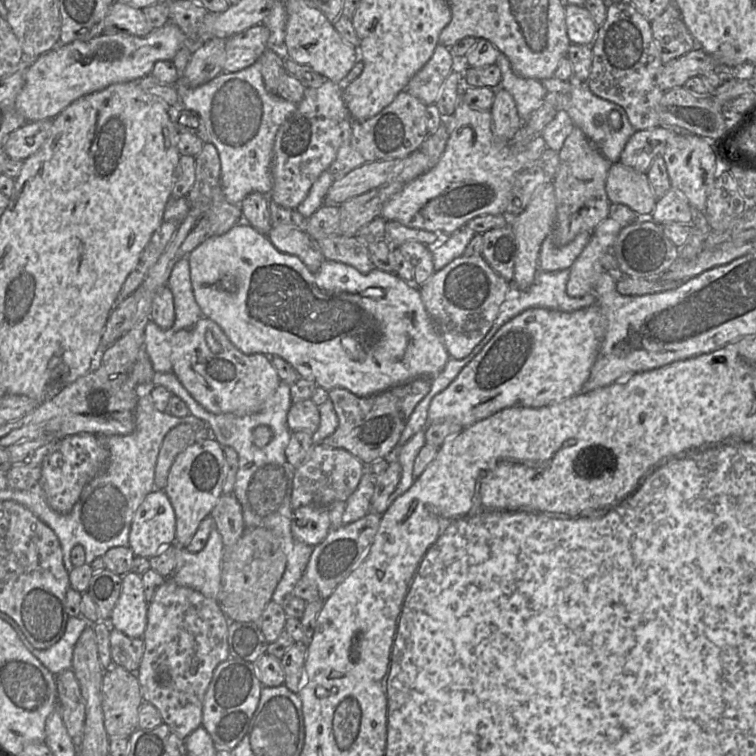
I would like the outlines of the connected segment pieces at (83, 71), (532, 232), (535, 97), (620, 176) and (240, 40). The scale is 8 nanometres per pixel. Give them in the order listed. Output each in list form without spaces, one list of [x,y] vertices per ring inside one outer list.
[[[174,23],[154,29],[145,37],[127,33],[103,33],[87,41],[58,44],[54,49],[37,57],[27,68],[25,83],[16,97],[16,111],[27,123],[53,119],[77,99],[106,87],[150,75],[157,61],[172,61],[183,47],[194,49],[182,30]]]
[[[552,182],[544,185],[530,200],[527,207],[517,216],[512,216],[510,227],[514,233],[517,253],[512,285],[521,290],[528,289],[534,282],[538,271],[538,260],[543,241],[549,235],[556,217],[556,198]]]
[[[502,53],[495,64],[501,71],[501,85],[513,97],[523,122],[541,105],[547,91],[539,80],[519,76]]]
[[[620,162],[612,163],[605,189],[611,203],[624,204],[640,217],[652,217],[657,198],[646,173],[638,172]]]
[[[258,24],[226,40],[223,72],[233,73],[253,65],[267,49],[269,30]]]

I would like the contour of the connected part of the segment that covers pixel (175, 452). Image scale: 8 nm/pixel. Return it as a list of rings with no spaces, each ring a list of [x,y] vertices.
[[[180,424],[172,428],[164,437],[155,467],[155,489],[164,490],[170,468],[176,457],[187,447],[196,443],[197,426]]]

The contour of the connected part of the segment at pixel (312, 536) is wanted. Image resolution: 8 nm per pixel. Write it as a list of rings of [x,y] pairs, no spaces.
[[[302,506],[293,510],[291,532],[297,541],[315,547],[327,537],[330,530],[327,507]]]

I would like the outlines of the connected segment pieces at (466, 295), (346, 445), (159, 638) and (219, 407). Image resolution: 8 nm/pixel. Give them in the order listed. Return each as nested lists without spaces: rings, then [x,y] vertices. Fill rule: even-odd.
[[[464,254],[434,271],[418,286],[423,304],[451,358],[474,357],[496,332],[494,320],[510,285],[481,256]]]
[[[419,377],[371,396],[358,396],[344,388],[331,389],[329,396],[339,424],[332,435],[318,444],[347,450],[366,465],[386,458],[397,445],[411,414],[430,387],[429,378]]]
[[[172,576],[168,577],[167,580],[156,589],[152,599],[149,601],[148,610],[147,610],[147,626],[142,636],[142,640],[144,642],[144,653],[141,663],[136,671],[136,676],[140,684],[141,695],[143,697],[144,702],[150,703],[153,706],[155,706],[162,717],[163,724],[169,726],[171,729],[175,731],[175,733],[179,737],[183,739],[201,726],[202,713],[203,713],[203,700],[204,700],[205,692],[213,677],[214,670],[221,662],[229,659],[229,646],[228,646],[229,624],[230,621],[224,614],[217,600],[207,597],[191,588],[178,585],[173,580]]]
[[[202,317],[196,324],[191,327],[176,331],[171,333],[170,344],[171,344],[171,362],[172,362],[172,373],[174,373],[187,391],[193,396],[193,398],[207,411],[214,414],[234,414],[237,416],[245,416],[257,413],[261,411],[265,402],[268,398],[275,392],[279,387],[281,380],[277,374],[276,369],[272,365],[270,358],[266,354],[245,354],[236,347],[227,348],[224,350],[221,346],[214,340],[214,337],[210,331],[212,327],[220,327],[216,322],[209,318]]]

